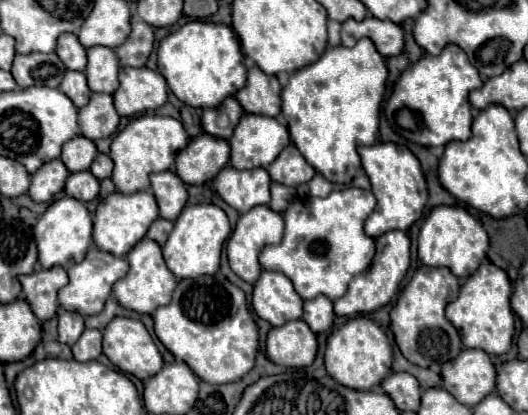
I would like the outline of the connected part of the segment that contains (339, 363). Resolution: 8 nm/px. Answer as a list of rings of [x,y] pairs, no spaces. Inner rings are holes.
[[[353,317],[333,331],[325,347],[325,369],[341,385],[357,391],[369,391],[391,373],[391,345],[383,329],[369,317]]]

